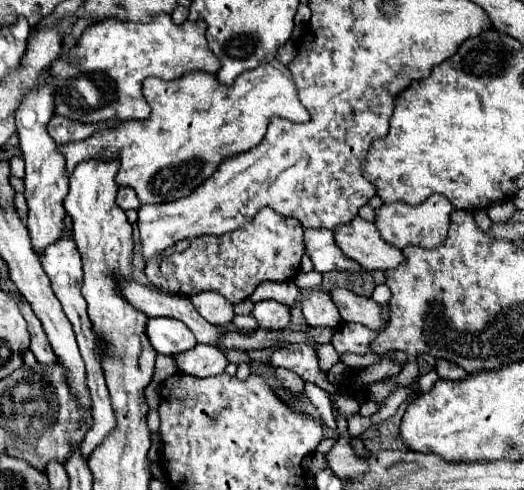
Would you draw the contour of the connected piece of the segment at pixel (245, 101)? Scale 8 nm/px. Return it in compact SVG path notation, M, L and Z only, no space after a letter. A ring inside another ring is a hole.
M278 60L240 74L232 86L222 86L214 80L214 74L208 72L188 72L172 82L146 78L142 94L150 106L146 120L120 122L116 128L100 130L84 142L58 146L66 158L66 176L72 174L76 164L88 158L102 162L118 160L118 186L132 188L142 204L174 202L210 178L224 158L258 146L272 116L290 122L308 122L310 118L298 100L296 86L292 86L288 66Z

